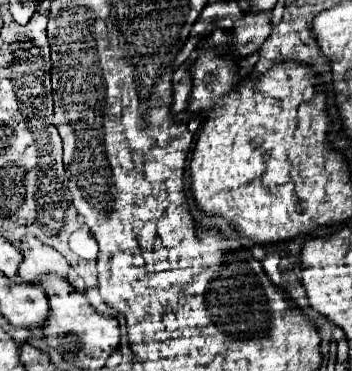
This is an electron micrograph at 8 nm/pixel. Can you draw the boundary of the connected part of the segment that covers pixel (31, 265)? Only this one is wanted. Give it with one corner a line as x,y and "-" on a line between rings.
24,235
20,243
20,251
24,255
24,261
18,267
18,277
22,281
32,283
46,273
56,273
62,277
68,275
66,259
54,247
44,245
38,237

